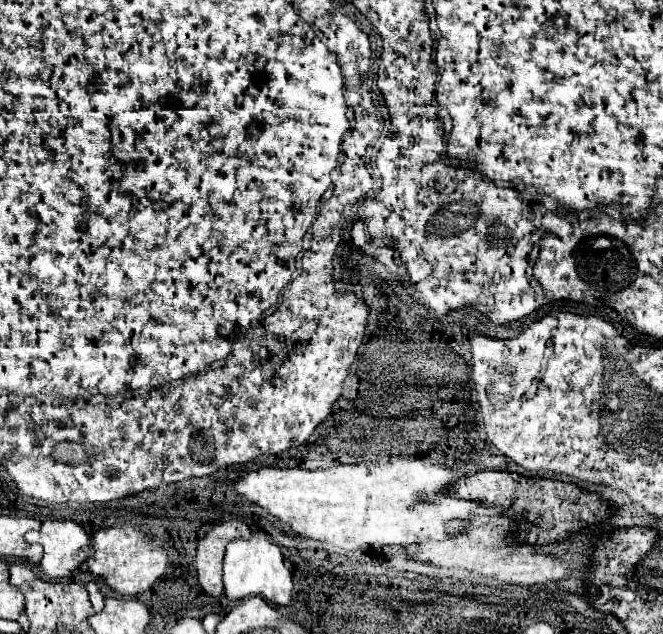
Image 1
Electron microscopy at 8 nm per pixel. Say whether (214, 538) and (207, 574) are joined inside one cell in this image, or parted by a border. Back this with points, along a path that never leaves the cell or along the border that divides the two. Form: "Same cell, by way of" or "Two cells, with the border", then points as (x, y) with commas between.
Same cell, by way of (210, 556)

